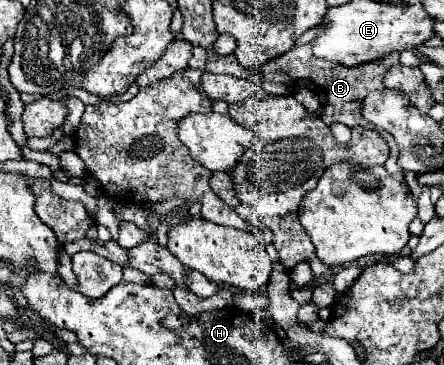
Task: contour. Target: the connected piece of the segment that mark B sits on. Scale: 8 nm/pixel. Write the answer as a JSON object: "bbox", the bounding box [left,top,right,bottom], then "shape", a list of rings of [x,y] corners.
{"bbox":[260,41,386,127],"shape":[[[312,41],[304,43],[304,45],[296,45],[292,51],[284,53],[280,57],[274,57],[264,67],[260,67],[262,81],[278,81],[284,85],[314,89],[314,93],[320,95],[320,101],[324,107],[322,119],[326,121],[326,125],[332,125],[338,121],[348,127],[366,125],[366,121],[360,113],[362,97],[366,97],[368,91],[384,89],[384,83],[382,83],[384,73],[386,73],[386,65],[382,61],[370,61],[370,63],[362,63],[358,67],[342,67],[342,65],[332,65],[330,61],[316,59],[312,55]]]}

